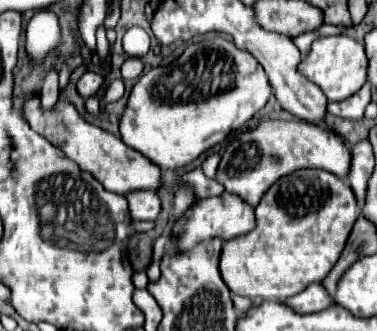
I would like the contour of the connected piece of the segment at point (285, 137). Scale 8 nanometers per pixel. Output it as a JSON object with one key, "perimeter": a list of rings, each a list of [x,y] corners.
{"perimeter":[[[262,121],[256,129],[250,129],[242,135],[238,135],[224,151],[220,167],[218,167],[218,175],[216,181],[222,183],[226,187],[226,191],[240,195],[244,201],[248,201],[250,205],[258,205],[264,191],[268,191],[268,187],[272,187],[272,183],[276,183],[276,179],[290,175],[292,171],[300,171],[300,169],[324,169],[328,173],[334,173],[340,179],[348,179],[348,171],[350,171],[350,161],[352,161],[352,153],[346,147],[346,143],[330,129],[322,129],[314,123],[306,123],[306,121]]]}

